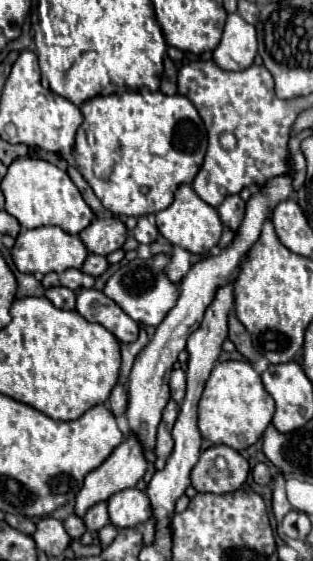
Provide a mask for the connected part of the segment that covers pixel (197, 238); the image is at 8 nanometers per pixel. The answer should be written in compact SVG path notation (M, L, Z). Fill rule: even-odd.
M181 184L177 188L175 200L169 208L157 212L157 228L159 228L161 236L165 240L169 240L173 246L181 246L193 254L209 254L219 244L219 238L223 232L223 224L221 224L217 208L203 202L195 194L195 190L187 184Z

